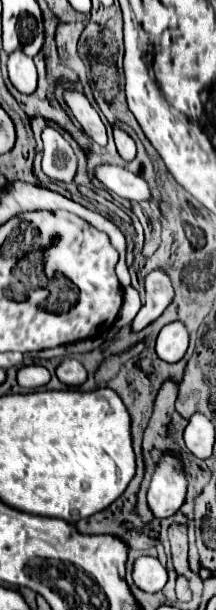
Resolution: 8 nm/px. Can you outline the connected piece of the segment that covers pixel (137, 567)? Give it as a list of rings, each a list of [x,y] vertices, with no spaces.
[[[138,557],[134,563],[134,583],[146,593],[158,593],[166,585],[166,569],[156,557]]]

